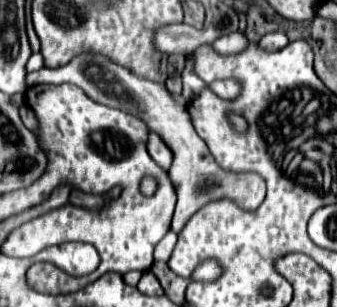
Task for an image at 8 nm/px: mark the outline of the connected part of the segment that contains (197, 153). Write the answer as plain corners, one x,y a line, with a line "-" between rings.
81,52
73,56
71,62
67,62
61,68
41,68
37,72
27,74
27,86
35,84
63,84
71,82
79,88
85,90
95,102
101,102
111,108
119,108
125,112
131,112
133,116
139,116
141,120
147,122
151,132
157,132
163,142
171,148
173,152
173,164
169,168
169,178
171,184
177,192
177,208
173,214
171,230
179,234
187,220
209,200
215,198
231,198
235,200
241,208
245,210
255,210
263,198
265,198
265,182
257,174
231,174
221,170
215,160
211,160
211,154
207,150
207,144
197,136
191,116
187,112
185,102
177,102
175,96
169,92
169,88
161,82
153,82
149,78
143,78
129,68
111,62
107,56
97,54
97,52

